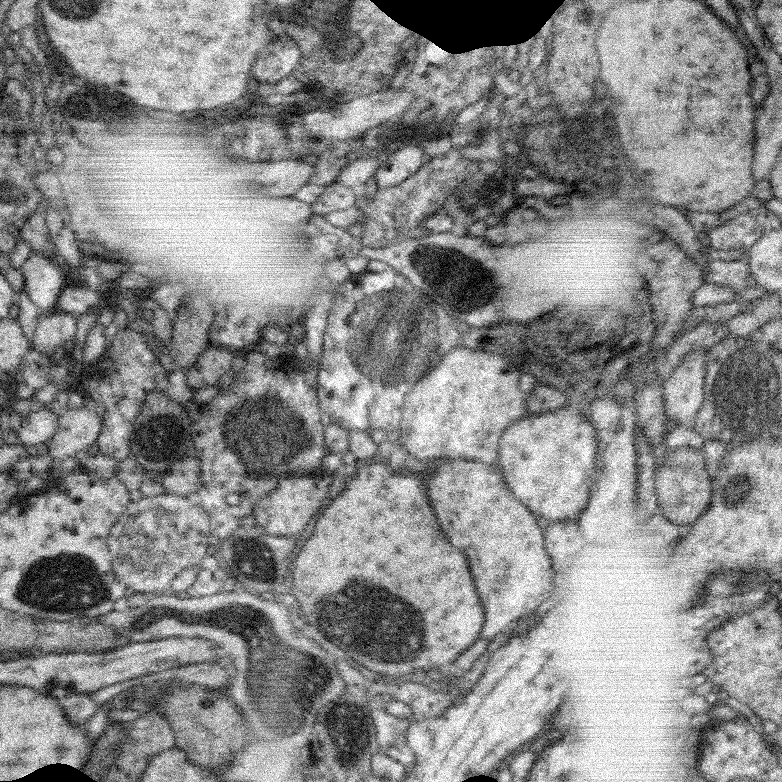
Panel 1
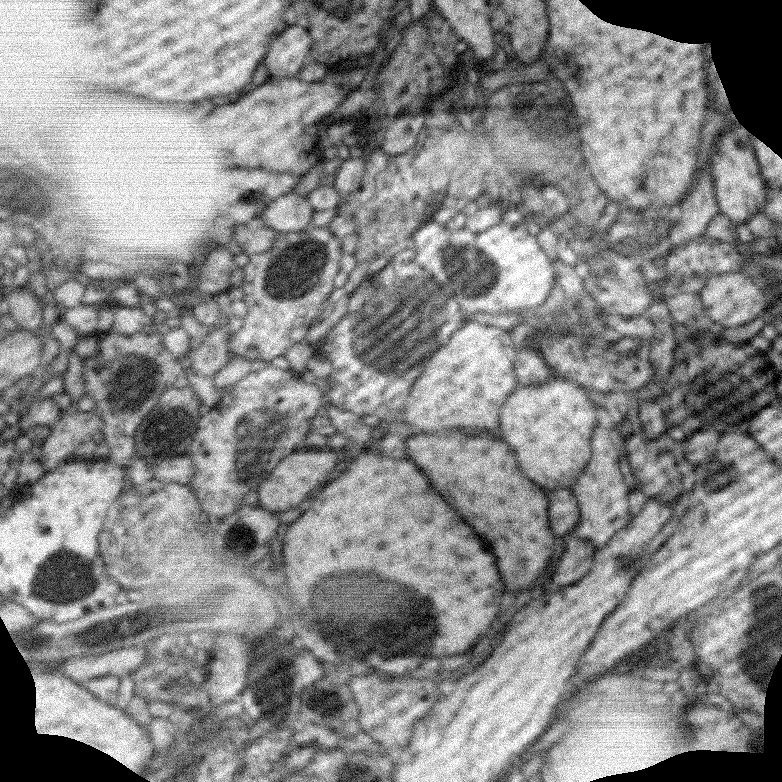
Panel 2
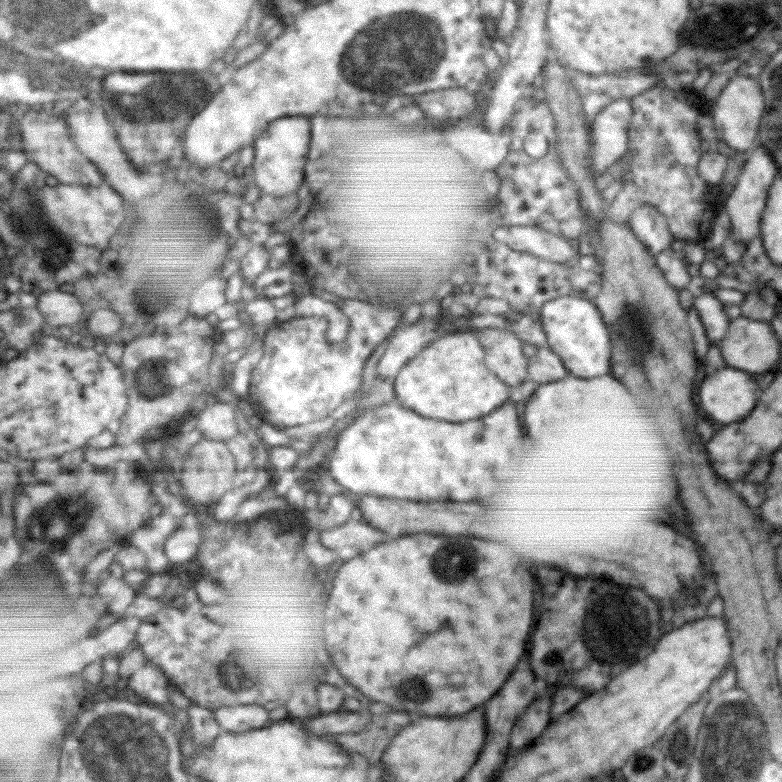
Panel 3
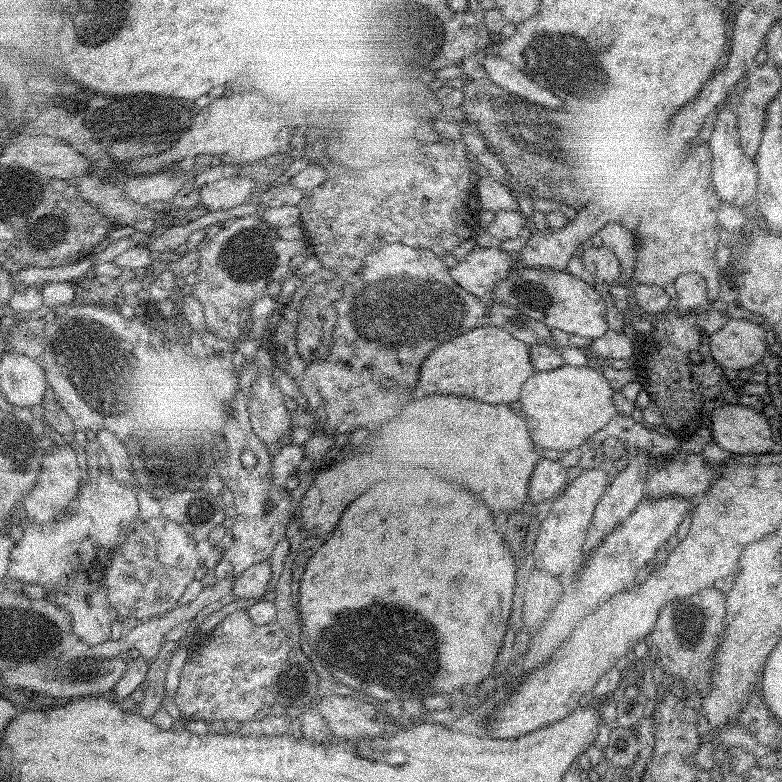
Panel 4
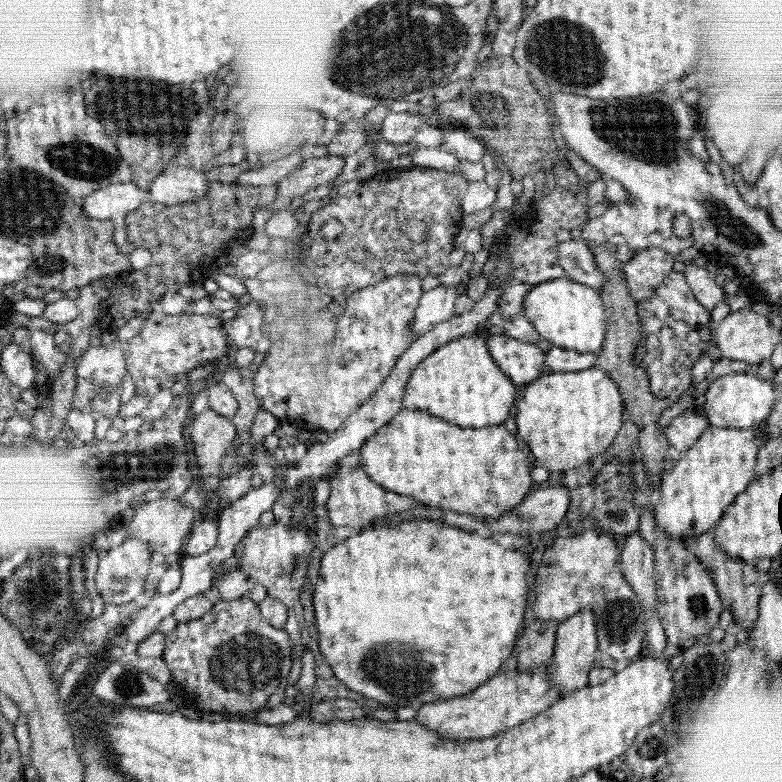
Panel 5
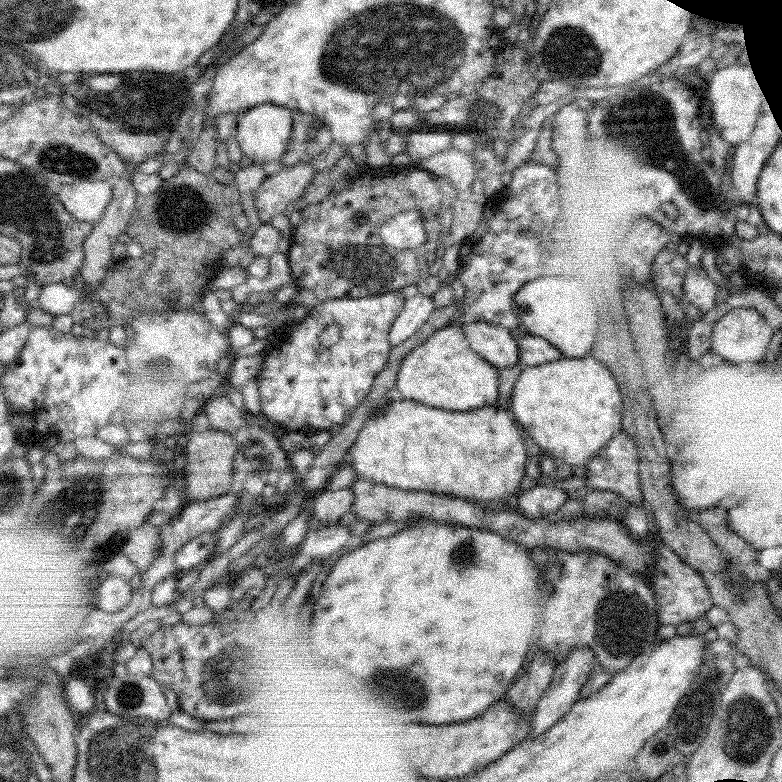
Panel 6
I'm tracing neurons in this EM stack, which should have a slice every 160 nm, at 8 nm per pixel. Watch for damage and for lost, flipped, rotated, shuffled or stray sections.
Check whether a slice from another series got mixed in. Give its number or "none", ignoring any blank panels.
none

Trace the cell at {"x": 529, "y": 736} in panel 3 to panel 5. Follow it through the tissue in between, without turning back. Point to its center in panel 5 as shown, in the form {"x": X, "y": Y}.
{"x": 577, "y": 642}

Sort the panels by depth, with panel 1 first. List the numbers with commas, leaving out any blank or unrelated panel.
1, 2, 4, 5, 6, 3

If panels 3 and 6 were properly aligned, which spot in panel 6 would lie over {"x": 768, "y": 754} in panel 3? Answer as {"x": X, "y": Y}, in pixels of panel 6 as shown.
{"x": 778, "y": 742}

